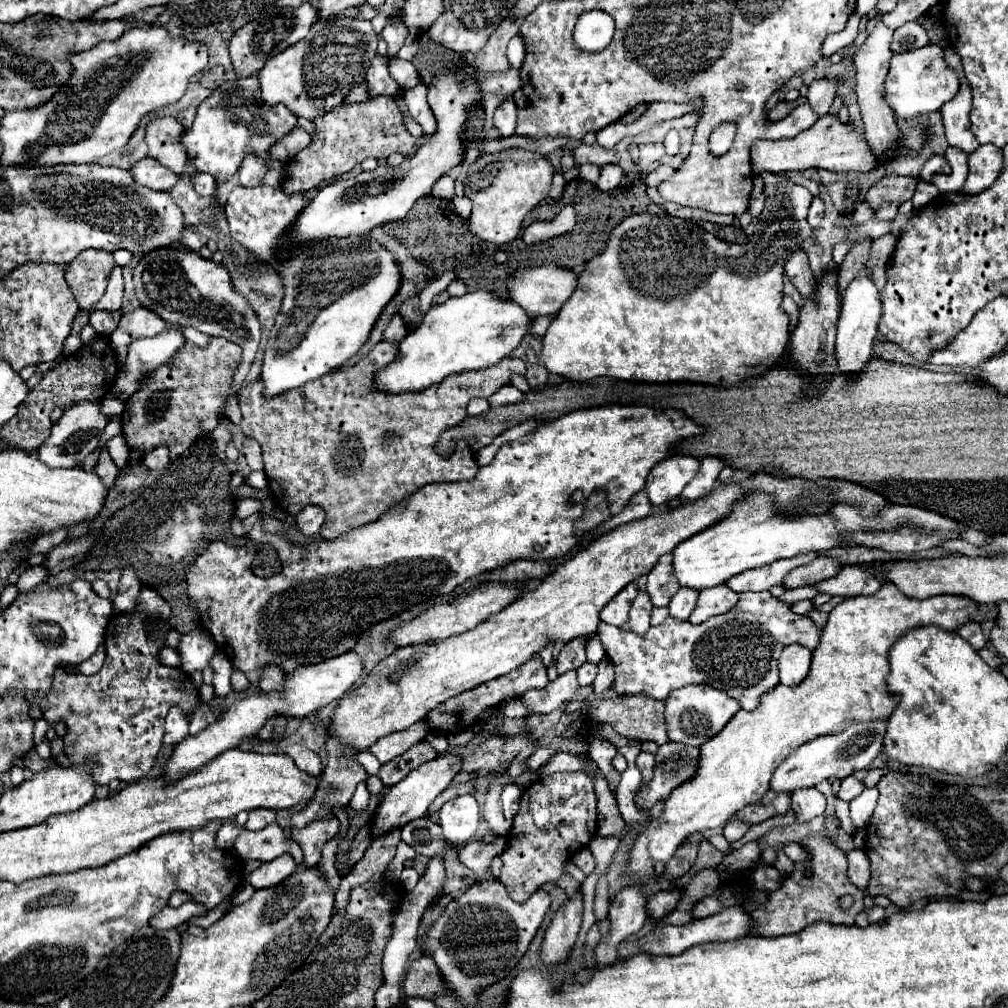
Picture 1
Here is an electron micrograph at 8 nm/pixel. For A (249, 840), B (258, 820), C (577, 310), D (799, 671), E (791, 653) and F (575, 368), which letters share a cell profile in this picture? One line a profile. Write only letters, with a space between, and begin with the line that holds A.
A
B
C F
D E

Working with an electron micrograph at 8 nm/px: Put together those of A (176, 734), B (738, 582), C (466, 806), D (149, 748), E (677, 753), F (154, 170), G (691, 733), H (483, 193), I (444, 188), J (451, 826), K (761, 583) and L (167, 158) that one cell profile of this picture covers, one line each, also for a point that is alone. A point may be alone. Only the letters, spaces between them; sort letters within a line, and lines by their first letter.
A
B K
C J
D
E
F
G
H
I
L

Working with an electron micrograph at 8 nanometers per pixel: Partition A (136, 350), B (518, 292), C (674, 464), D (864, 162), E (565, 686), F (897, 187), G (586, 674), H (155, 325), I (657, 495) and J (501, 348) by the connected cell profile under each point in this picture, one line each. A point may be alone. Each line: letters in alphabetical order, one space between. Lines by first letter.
A
B
C I
D
E
F
G
H
J

